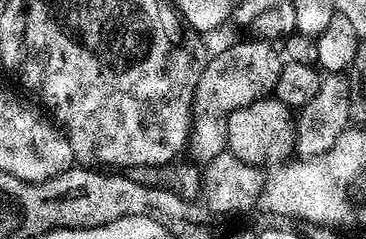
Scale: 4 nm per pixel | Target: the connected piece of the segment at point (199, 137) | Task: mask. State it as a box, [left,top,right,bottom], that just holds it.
[186,41,285,164]

